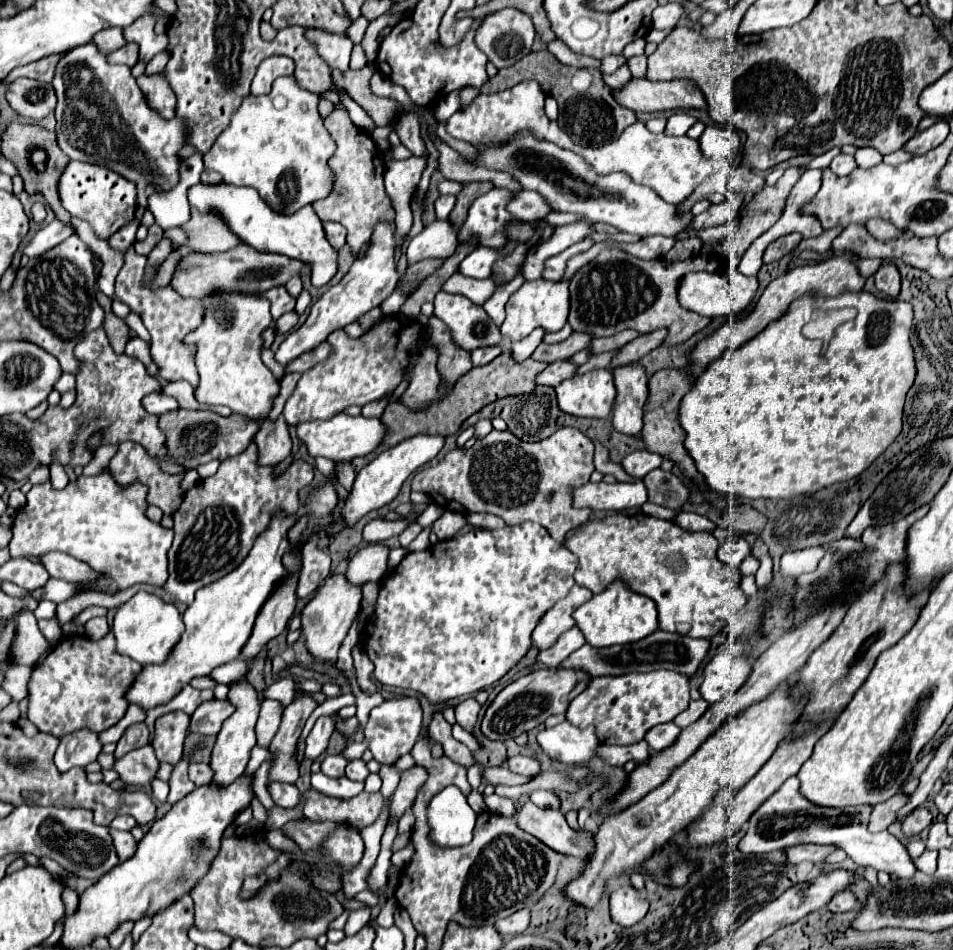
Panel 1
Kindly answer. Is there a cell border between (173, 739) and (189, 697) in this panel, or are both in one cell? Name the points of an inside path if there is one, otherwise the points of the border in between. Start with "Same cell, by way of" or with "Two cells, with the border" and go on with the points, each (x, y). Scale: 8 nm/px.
Two cells, with the border (152, 736), (154, 735), (153, 725), (160, 716), (163, 716), (164, 714), (176, 710), (181, 710), (186, 712), (186, 714), (191, 715)

